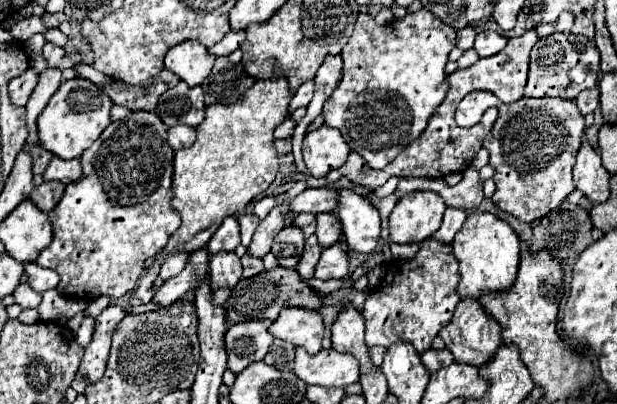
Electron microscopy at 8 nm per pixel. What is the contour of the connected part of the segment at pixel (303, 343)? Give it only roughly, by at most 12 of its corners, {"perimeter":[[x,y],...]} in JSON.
{"perimeter":[[305,307],[281,309],[269,333],[321,351],[323,319]]}

